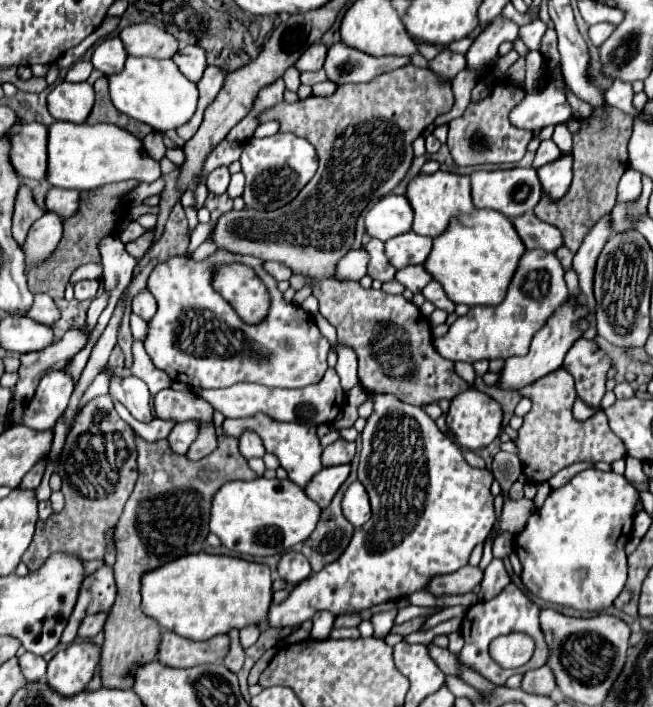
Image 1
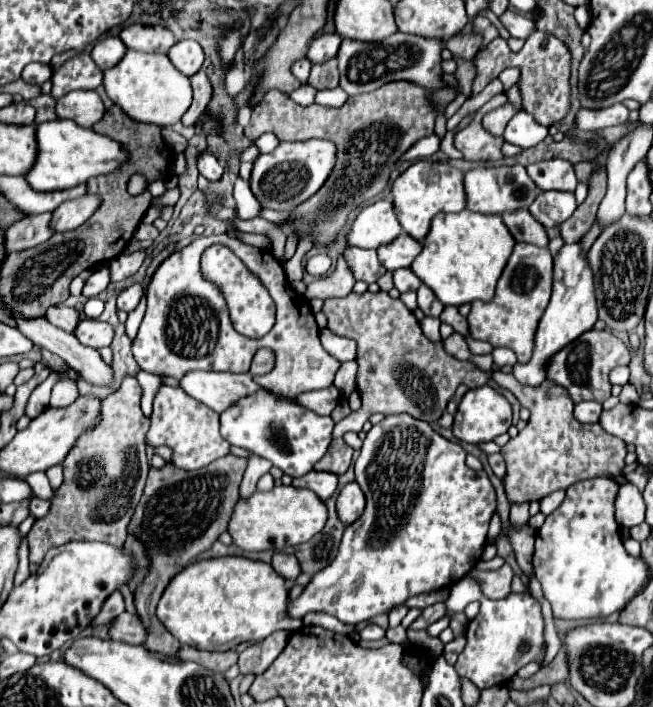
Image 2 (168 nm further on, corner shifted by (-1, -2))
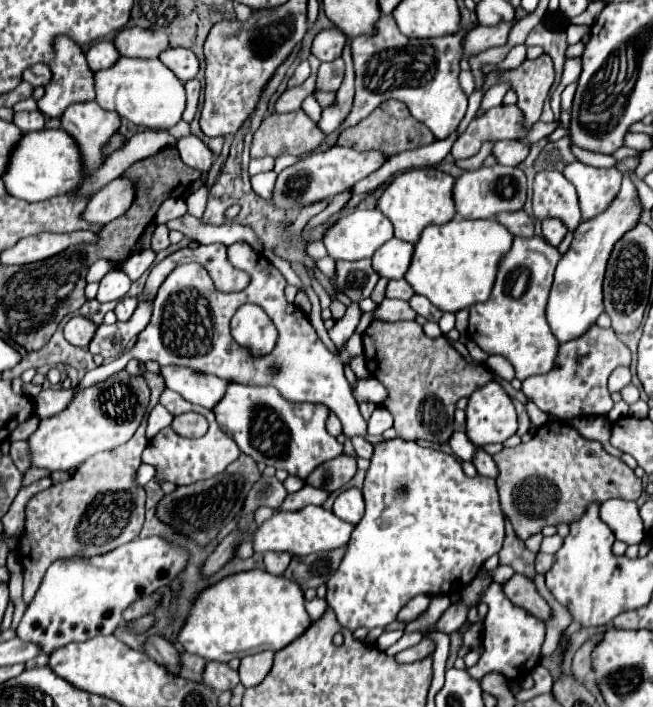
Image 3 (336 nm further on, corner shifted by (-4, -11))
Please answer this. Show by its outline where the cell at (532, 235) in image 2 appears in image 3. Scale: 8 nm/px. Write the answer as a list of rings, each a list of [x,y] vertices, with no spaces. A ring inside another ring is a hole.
[[[520,209],[514,213],[504,213],[494,217],[498,223],[502,223],[514,237],[532,237],[534,235],[534,225],[532,219]]]

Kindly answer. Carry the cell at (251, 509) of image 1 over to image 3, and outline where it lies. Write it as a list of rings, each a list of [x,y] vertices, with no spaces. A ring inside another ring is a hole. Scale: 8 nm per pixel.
[[[308,505],[302,511],[292,511],[292,513],[276,511],[272,519],[268,519],[262,527],[256,529],[252,543],[256,553],[286,551],[290,555],[310,555],[316,551],[332,551],[338,547],[346,547],[352,531],[354,525],[338,519],[332,511],[326,511],[324,507],[318,505]]]

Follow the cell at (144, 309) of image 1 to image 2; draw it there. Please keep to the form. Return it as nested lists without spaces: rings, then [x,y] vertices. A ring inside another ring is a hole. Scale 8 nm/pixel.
[[[131,284],[129,288],[121,290],[119,296],[117,296],[117,308],[119,310],[125,310],[125,312],[131,312],[137,308],[137,304],[141,302],[145,290],[143,290],[143,284]]]

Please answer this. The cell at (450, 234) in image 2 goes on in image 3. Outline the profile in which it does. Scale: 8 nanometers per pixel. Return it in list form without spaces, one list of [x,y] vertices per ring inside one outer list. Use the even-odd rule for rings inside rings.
[[[452,219],[446,225],[428,225],[414,245],[412,263],[404,275],[410,287],[426,295],[440,311],[460,311],[490,297],[500,259],[512,247],[512,235],[496,219],[464,221]]]

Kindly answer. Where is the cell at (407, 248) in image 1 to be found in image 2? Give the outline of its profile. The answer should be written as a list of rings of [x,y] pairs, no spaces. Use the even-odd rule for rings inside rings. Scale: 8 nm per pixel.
[[[399,234],[391,244],[377,248],[379,254],[379,262],[389,270],[397,270],[397,268],[407,268],[413,264],[413,260],[417,258],[417,254],[421,254],[421,242],[411,238],[409,234]]]

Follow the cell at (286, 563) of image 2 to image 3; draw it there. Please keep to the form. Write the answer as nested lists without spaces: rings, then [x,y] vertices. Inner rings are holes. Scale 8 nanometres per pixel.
[[[264,553],[266,571],[272,575],[282,575],[290,563],[290,557],[292,555],[288,555],[288,553]]]

